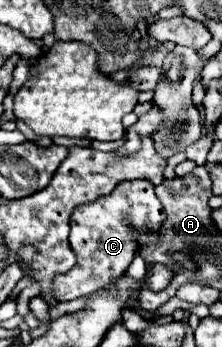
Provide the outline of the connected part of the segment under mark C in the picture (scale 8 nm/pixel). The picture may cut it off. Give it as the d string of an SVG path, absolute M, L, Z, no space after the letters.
M145 179L141 181L121 181L111 195L99 197L95 203L81 205L73 211L69 245L77 255L77 265L53 279L53 295L57 301L71 301L83 295L91 295L109 283L113 283L121 273L127 271L135 257L137 233L141 229L157 231L165 221L165 211L157 199L153 185Z

